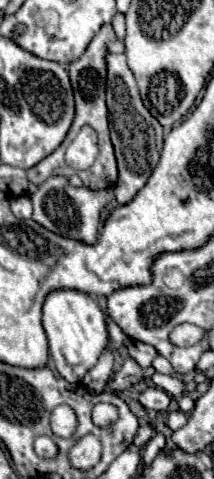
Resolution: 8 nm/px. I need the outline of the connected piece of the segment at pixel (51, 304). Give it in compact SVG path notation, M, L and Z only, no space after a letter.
M52 290L42 306L42 324L48 336L48 346L58 374L68 382L80 382L106 348L108 332L100 304L80 290Z

